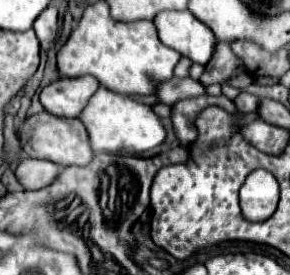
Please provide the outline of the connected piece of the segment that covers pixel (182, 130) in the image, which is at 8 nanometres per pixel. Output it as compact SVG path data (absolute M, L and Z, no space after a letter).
M202 95L202 97L190 97L186 101L178 101L172 105L172 113L170 113L170 119L172 119L172 129L174 129L174 135L176 139L188 147L190 141L196 139L196 129L194 129L194 119L198 115L198 111L202 111L204 107L208 105L220 105L224 107L226 111L230 113L236 113L236 107L234 103L224 97L224 95L218 95L218 97L212 97L212 95Z

